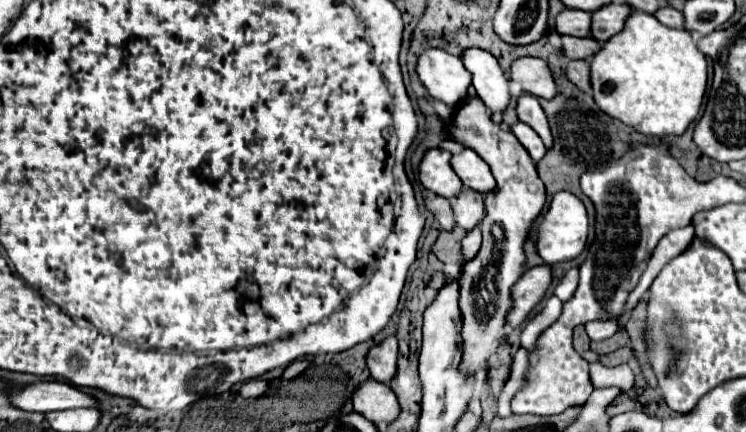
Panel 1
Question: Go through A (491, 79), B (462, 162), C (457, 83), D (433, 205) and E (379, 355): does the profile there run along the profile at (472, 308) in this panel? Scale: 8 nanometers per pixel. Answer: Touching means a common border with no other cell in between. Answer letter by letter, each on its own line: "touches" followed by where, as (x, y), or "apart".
A: touches (483, 102)
B: touches (488, 167)
C: touches (461, 101)
D: apart
E: apart

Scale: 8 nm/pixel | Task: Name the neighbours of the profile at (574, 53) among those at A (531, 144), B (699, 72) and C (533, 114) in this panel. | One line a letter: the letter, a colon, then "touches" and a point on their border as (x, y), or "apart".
A: apart
B: touches (595, 53)
C: apart

